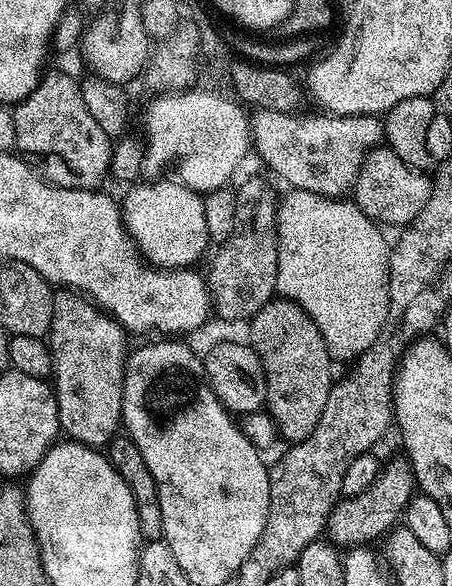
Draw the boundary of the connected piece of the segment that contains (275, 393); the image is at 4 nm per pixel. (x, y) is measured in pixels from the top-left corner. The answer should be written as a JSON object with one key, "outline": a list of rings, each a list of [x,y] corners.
{"outline":[[[272,298],[272,300],[264,306],[264,308],[257,310],[257,314],[251,317],[249,327],[251,327],[251,337],[249,337],[249,343],[259,355],[259,361],[263,367],[263,373],[265,374],[265,390],[267,391],[265,411],[267,415],[271,417],[274,424],[274,431],[278,433],[280,437],[283,435],[284,438],[287,439],[287,442],[298,442],[303,440],[309,434],[313,434],[313,430],[317,426],[317,422],[325,410],[327,399],[329,398],[329,394],[331,393],[333,387],[333,381],[331,381],[331,364],[333,365],[333,357],[327,348],[326,342],[323,340],[323,335],[319,333],[318,326],[316,326],[316,324],[314,324],[314,322],[307,317],[307,312],[303,309],[303,307],[286,298]]]}

